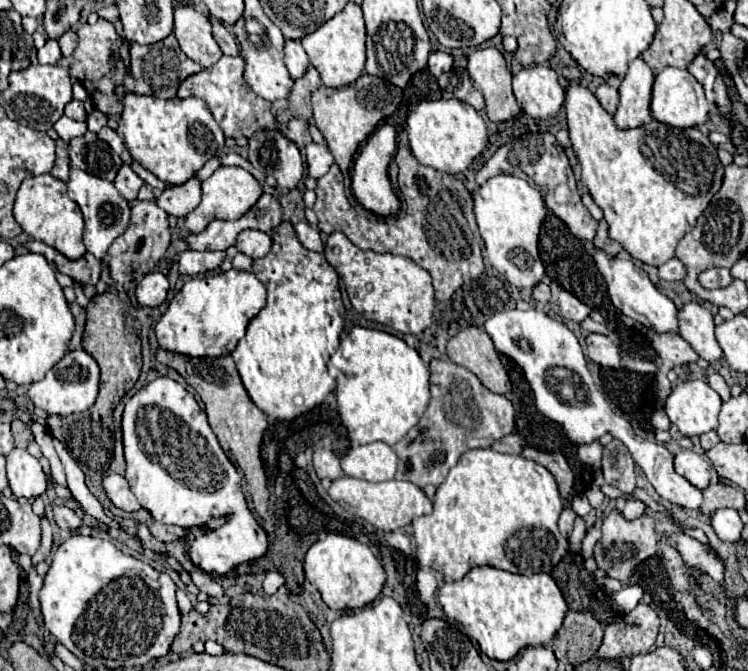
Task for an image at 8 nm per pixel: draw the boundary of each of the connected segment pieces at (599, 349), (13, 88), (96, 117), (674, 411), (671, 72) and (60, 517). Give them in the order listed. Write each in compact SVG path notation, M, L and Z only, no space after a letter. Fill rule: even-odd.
M590 333L586 337L586 347L588 347L588 357L594 363L598 363L602 367L612 367L612 369L618 369L620 367L618 347L606 335Z
M32 63L28 69L12 71L8 79L9 87L4 91L6 113L12 121L18 121L20 125L48 131L64 115L64 105L72 101L72 85L66 67Z
M94 109L94 111L90 113L90 117L88 117L88 131L98 133L98 131L106 125L106 121L108 121L108 117L106 117L102 111Z
M692 379L672 387L664 411L682 435L700 437L718 427L720 405L720 395L706 381Z
M666 67L656 75L654 87L652 87L650 111L656 121L666 123L670 127L680 127L680 129L702 125L708 119L708 103L706 103L702 85L686 69L676 69L676 67Z
M56 505L54 507L54 521L64 531L76 531L82 525L82 519L66 505Z

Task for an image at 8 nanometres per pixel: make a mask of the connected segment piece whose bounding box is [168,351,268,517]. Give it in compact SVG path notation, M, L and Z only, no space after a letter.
M168 351L168 357L170 357L168 367L178 371L186 379L186 383L190 387L194 387L194 391L200 395L200 399L204 403L204 411L208 415L208 423L210 423L212 431L216 433L216 437L220 439L224 453L228 457L232 457L232 461L242 469L244 477L246 477L248 491L250 491L256 513L260 517L266 517L268 515L266 513L268 485L266 485L266 475L264 475L262 461L260 461L260 443L262 443L262 435L264 435L268 423L266 423L266 415L250 401L232 357L226 355L226 357L218 357L218 359L210 359L210 357L194 359L194 357L186 357L180 353L170 353L170 351Z

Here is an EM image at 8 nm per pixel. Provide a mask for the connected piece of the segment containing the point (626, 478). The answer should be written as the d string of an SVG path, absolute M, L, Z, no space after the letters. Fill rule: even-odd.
M614 439L610 445L604 447L604 459L602 459L602 471L604 481L616 489L620 489L624 495L632 495L636 489L636 473L634 473L634 461L618 439Z

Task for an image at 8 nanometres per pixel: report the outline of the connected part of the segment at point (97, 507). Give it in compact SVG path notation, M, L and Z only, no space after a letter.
M54 439L54 447L56 447L56 451L58 451L58 457L60 457L64 469L66 469L68 489L70 489L70 493L74 495L74 499L84 507L86 513L90 513L90 515L96 517L98 521L104 521L104 523L106 523L108 517L104 515L100 501L88 491L88 487L86 487L86 483L84 483L84 473L82 473L82 469L76 465L76 461L68 455L68 451L62 447L62 443L60 443L58 439Z

